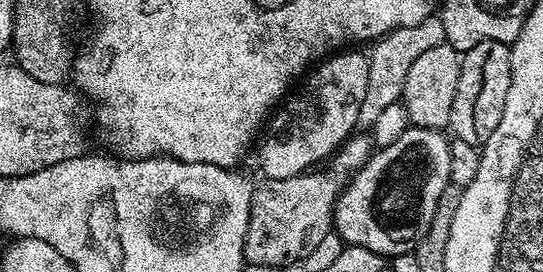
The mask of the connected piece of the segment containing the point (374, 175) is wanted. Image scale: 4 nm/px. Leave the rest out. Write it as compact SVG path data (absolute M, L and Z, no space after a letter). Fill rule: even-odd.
M407 127L396 142L387 148L379 148L371 156L358 173L350 179L350 185L338 197L334 206L334 223L339 236L347 245L356 248L367 248L381 256L404 256L413 253L414 248L428 234L428 226L432 226L432 214L436 214L436 202L440 202L440 194L450 182L450 140L442 137L443 133L436 128ZM394 195L394 221L385 224L378 217L378 203L385 196Z

